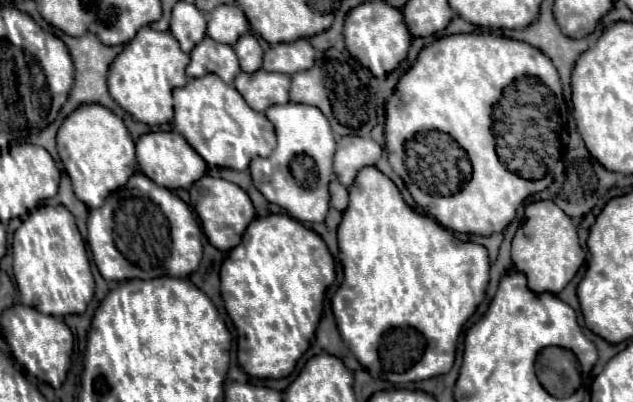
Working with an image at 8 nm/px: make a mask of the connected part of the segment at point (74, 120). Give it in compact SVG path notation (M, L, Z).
M91 103L77 107L57 131L57 151L67 175L71 177L73 191L89 209L103 205L105 197L129 181L137 171L135 143L125 123L107 107Z

